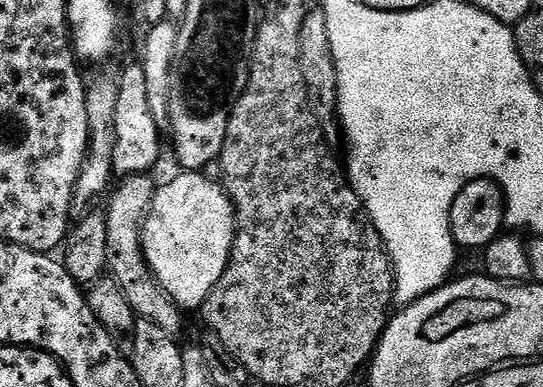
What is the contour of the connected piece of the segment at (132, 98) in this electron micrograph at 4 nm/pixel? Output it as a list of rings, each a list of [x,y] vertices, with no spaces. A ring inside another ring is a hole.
[[[135,62],[123,72],[123,77],[118,77],[117,83],[117,110],[113,118],[115,127],[115,141],[113,142],[114,175],[122,178],[125,176],[141,176],[150,173],[151,167],[159,160],[163,146],[159,142],[161,126],[153,118],[149,110],[149,94],[146,93],[145,70],[142,63]]]

